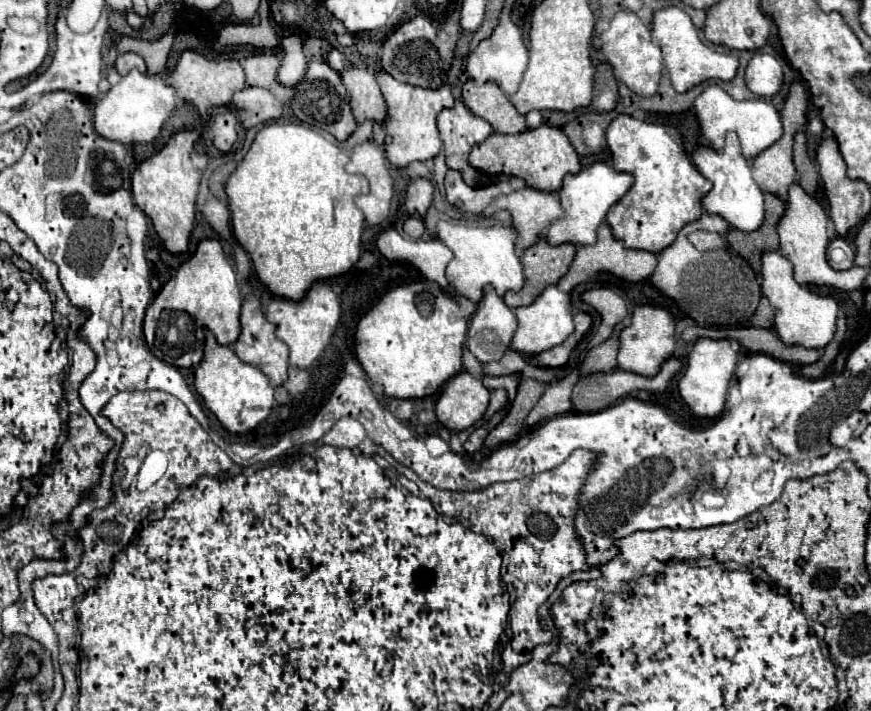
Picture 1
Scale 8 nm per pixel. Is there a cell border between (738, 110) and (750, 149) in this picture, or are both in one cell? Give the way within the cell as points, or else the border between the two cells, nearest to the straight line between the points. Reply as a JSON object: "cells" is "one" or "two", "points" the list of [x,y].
{"cells":"one","points":[[745,128]]}

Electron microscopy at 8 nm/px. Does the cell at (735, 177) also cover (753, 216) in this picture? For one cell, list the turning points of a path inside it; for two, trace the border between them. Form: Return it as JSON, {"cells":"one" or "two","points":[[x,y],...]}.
{"cells":"one","points":[[740,195]]}

